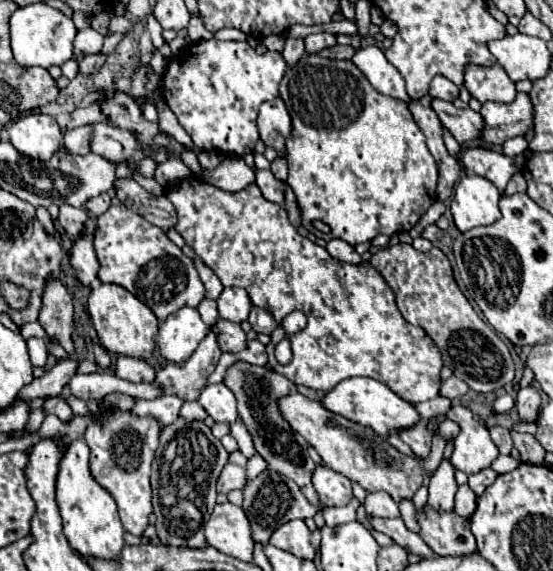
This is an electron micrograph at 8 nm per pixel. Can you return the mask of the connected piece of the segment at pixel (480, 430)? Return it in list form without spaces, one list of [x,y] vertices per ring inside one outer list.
[[[454,405],[448,411],[448,419],[456,421],[462,429],[454,439],[454,453],[450,457],[452,465],[466,475],[474,475],[490,467],[498,457],[498,447],[490,439],[488,429],[480,421],[476,421],[470,409],[464,405]]]

